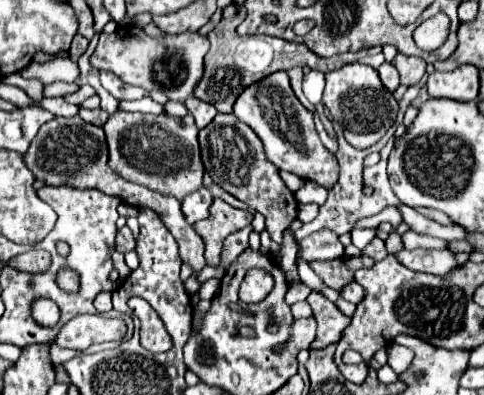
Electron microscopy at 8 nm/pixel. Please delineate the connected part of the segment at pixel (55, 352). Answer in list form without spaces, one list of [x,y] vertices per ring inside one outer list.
[[[52,344],[52,348],[50,348],[50,360],[54,362],[54,366],[64,364],[66,360],[70,360],[70,358],[74,358],[74,356],[78,356],[78,354],[80,354],[78,350],[62,350],[62,348],[58,348],[56,344]]]

